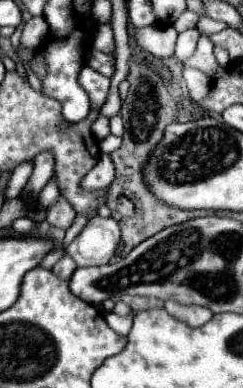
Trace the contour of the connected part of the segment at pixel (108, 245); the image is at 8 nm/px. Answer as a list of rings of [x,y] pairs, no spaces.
[[[94,217],[78,233],[78,237],[66,247],[66,253],[78,267],[105,265],[114,257],[120,243],[118,223],[110,217]]]

